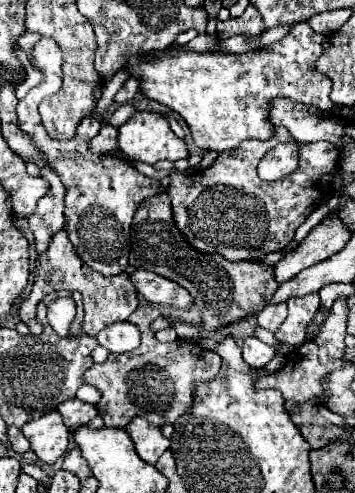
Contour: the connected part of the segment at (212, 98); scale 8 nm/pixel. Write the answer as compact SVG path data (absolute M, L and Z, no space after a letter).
M297 22L291 26L287 36L275 42L273 48L269 50L247 52L247 54L219 54L219 52L197 54L197 52L165 50L163 56L159 56L159 60L143 62L137 56L129 58L129 66L131 66L131 74L141 80L141 90L147 98L169 106L189 124L197 148L213 150L221 154L235 150L243 140L269 140L275 134L275 126L269 120L271 102L279 96L301 104L313 104L319 106L321 110L331 110L335 106L331 104L329 98L331 80L327 80L327 76L315 70L315 62L321 56L321 42L323 36L317 34L307 22Z

